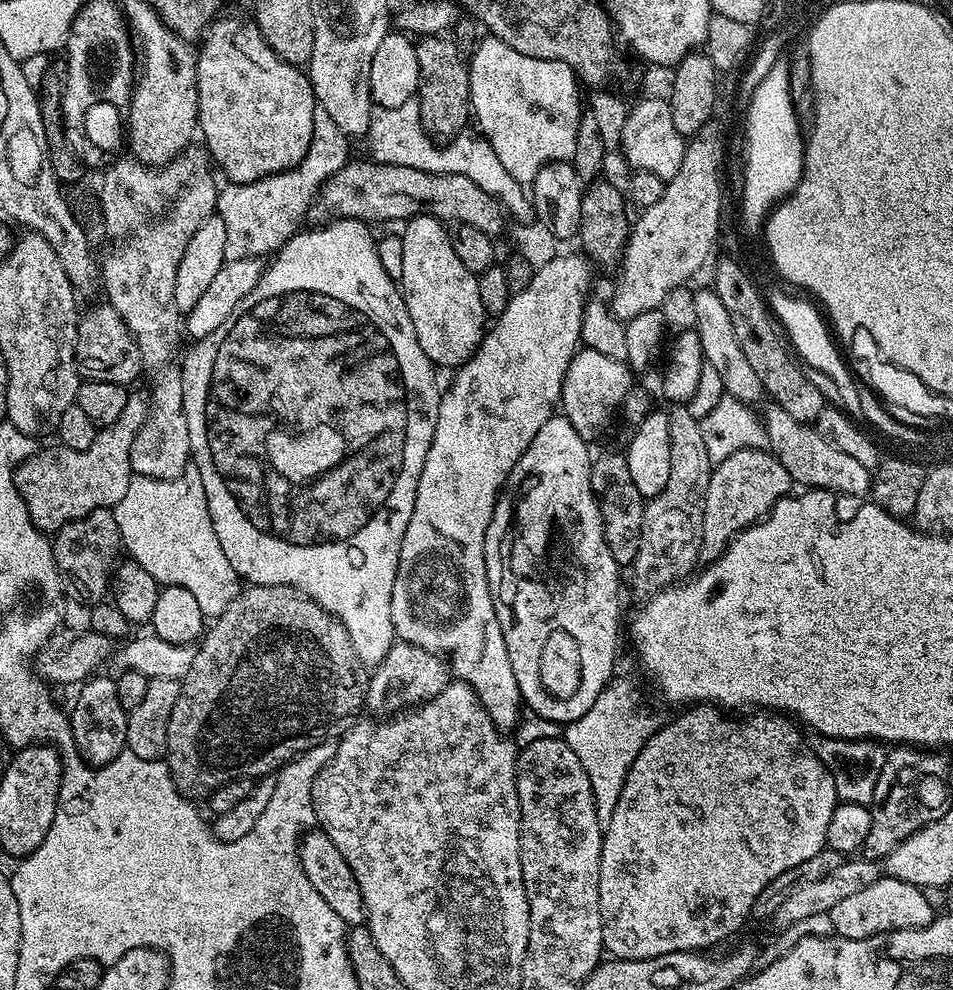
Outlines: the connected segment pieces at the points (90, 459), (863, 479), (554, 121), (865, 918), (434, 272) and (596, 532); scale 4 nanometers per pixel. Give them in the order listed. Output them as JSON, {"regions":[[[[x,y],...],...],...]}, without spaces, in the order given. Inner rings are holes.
{"regions":[[[[133,391],[118,422],[109,428],[99,429],[90,450],[79,452],[63,446],[41,447],[28,460],[23,460],[15,471],[16,489],[28,504],[34,526],[45,534],[54,534],[66,526],[66,522],[74,522],[94,510],[115,509],[132,481],[130,446],[147,417],[147,395],[143,391]]],[[[775,402],[769,403],[769,408],[762,412],[764,429],[770,438],[770,451],[786,466],[790,478],[797,485],[807,486],[809,489],[822,488],[825,492],[844,496],[869,495],[874,483],[873,473],[862,462],[850,458],[850,454],[842,454],[838,446],[826,442],[822,434],[818,434],[812,424],[798,422],[791,414],[786,414],[782,406]]],[[[494,35],[487,39],[477,46],[468,64],[471,115],[480,123],[479,135],[485,136],[490,146],[494,146],[494,154],[498,154],[512,181],[528,186],[542,166],[571,161],[580,129],[582,88],[576,73],[566,66],[566,62],[530,58],[526,54],[518,54],[518,50],[506,46],[506,42]]],[[[884,874],[879,880],[866,886],[866,890],[858,890],[844,901],[837,902],[834,910],[830,910],[828,915],[833,923],[835,935],[855,940],[874,938],[878,934],[907,928],[921,928],[929,924],[934,918],[934,911],[932,912],[932,904],[928,901],[928,896],[929,893],[925,889]]],[[[414,216],[403,228],[399,233],[402,238],[402,278],[398,287],[410,314],[410,322],[414,322],[418,346],[422,346],[426,358],[433,365],[455,370],[475,354],[486,331],[486,313],[482,298],[478,295],[477,273],[466,270],[466,266],[462,266],[462,261],[458,259],[458,254],[454,254],[449,229],[444,229],[447,228],[445,221],[435,220],[433,216]]],[[[554,414],[542,426],[542,430],[538,430],[538,434],[534,434],[534,442],[530,442],[530,446],[522,454],[520,461],[524,466],[528,466],[528,470],[534,472],[534,484],[532,484],[532,492],[524,498],[522,506],[520,506],[520,526],[524,522],[534,522],[534,512],[546,514],[544,510],[550,512],[550,522],[558,522],[558,550],[554,550],[554,556],[550,558],[548,566],[550,570],[544,570],[544,558],[542,554],[546,550],[546,546],[522,546],[518,540],[516,542],[516,552],[514,552],[514,572],[518,574],[518,578],[526,578],[518,582],[518,594],[516,594],[516,618],[512,622],[506,622],[506,654],[510,654],[510,666],[514,670],[514,678],[518,682],[518,690],[520,691],[520,699],[532,712],[537,712],[544,720],[553,720],[557,726],[563,726],[574,722],[578,718],[582,718],[582,714],[586,714],[586,710],[590,710],[590,706],[594,706],[594,702],[598,698],[598,694],[602,694],[602,690],[607,688],[610,681],[613,679],[612,667],[616,664],[616,643],[620,640],[620,572],[622,572],[621,565],[614,562],[614,554],[610,554],[610,546],[606,546],[606,538],[604,537],[604,527],[602,526],[602,514],[600,513],[600,502],[596,491],[592,488],[590,482],[590,470],[592,469],[592,461],[594,459],[593,453],[588,453],[590,448],[589,441],[583,440],[578,434],[578,430],[574,430],[574,426],[570,426],[570,422],[562,414]],[[544,502],[548,502],[550,506],[544,508]]]]}

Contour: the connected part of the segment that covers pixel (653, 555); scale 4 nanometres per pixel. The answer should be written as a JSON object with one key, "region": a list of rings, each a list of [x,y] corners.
{"region":[[[672,406],[667,409],[667,414],[670,479],[666,482],[666,490],[644,505],[638,554],[630,566],[631,571],[636,571],[637,582],[648,594],[683,581],[697,567],[704,529],[706,490],[714,467],[710,454],[706,454],[697,413],[692,413],[688,406]]]}

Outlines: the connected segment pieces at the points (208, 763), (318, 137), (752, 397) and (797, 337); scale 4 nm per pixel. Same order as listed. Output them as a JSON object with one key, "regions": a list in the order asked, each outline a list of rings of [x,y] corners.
{"regions":[[[[288,584],[244,586],[230,602],[230,606],[226,606],[226,610],[222,610],[222,614],[211,621],[210,627],[199,641],[194,666],[190,666],[190,670],[185,674],[180,685],[178,702],[174,702],[174,710],[170,710],[166,763],[168,769],[172,771],[172,780],[178,791],[193,802],[200,802],[226,782],[236,780],[239,776],[259,778],[273,775],[306,750],[310,750],[310,746],[318,746],[322,742],[343,736],[353,724],[357,723],[361,715],[360,707],[363,709],[365,704],[366,666],[358,658],[354,642],[350,642],[350,634],[346,634],[346,626],[342,626],[337,616],[327,612],[305,592],[299,592],[297,588],[292,588]]],[[[322,107],[314,110],[314,134],[306,158],[293,168],[252,183],[229,183],[217,193],[216,209],[226,225],[226,241],[223,251],[225,261],[242,260],[248,257],[263,257],[266,252],[279,251],[281,245],[296,234],[296,223],[307,217],[312,199],[320,188],[350,159],[349,137],[338,130],[338,122]]],[[[711,287],[699,289],[694,298],[694,314],[696,315],[695,331],[700,335],[705,365],[716,371],[723,391],[727,395],[738,398],[743,404],[755,405],[756,400],[765,399],[766,393],[758,374],[754,374],[746,354],[742,354],[742,346],[738,346],[738,334],[734,334],[734,322],[730,322],[730,314],[726,314],[726,306],[722,306],[722,298]]],[[[776,292],[770,296],[770,307],[773,314],[779,318],[780,325],[788,331],[788,338],[791,340],[793,348],[796,349],[796,355],[813,373],[821,372],[822,375],[829,376],[836,383],[837,390],[840,391],[841,401],[839,400],[839,403],[849,413],[856,414],[860,408],[860,392],[856,389],[856,384],[852,381],[852,376],[848,373],[848,368],[844,365],[844,360],[840,357],[835,342],[832,341],[833,333],[822,315],[821,309],[811,299],[808,300],[799,300],[796,296]]]]}

